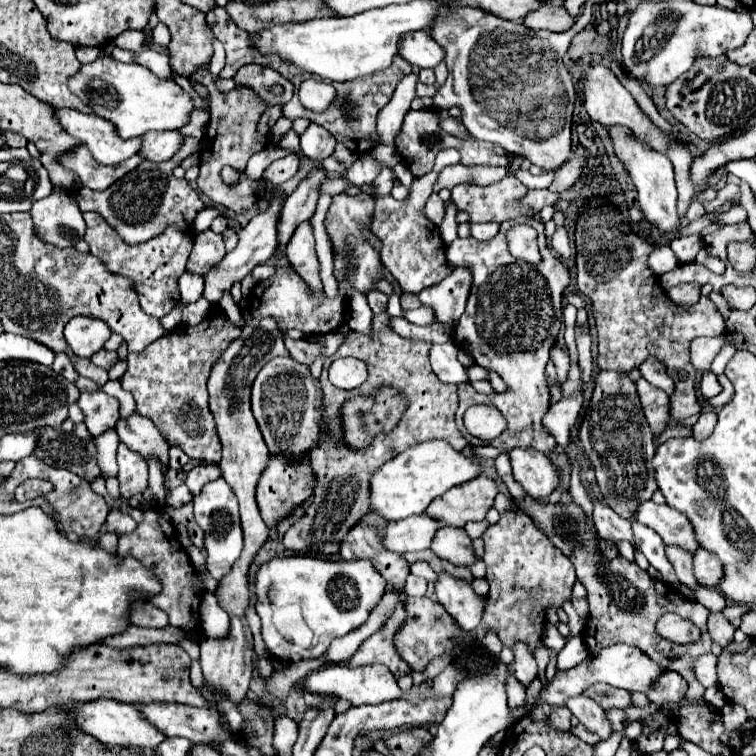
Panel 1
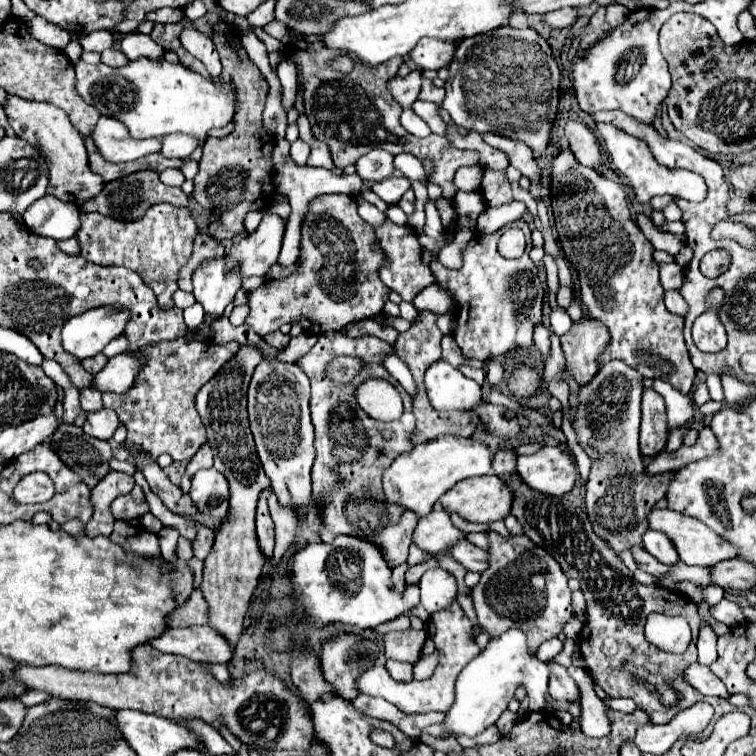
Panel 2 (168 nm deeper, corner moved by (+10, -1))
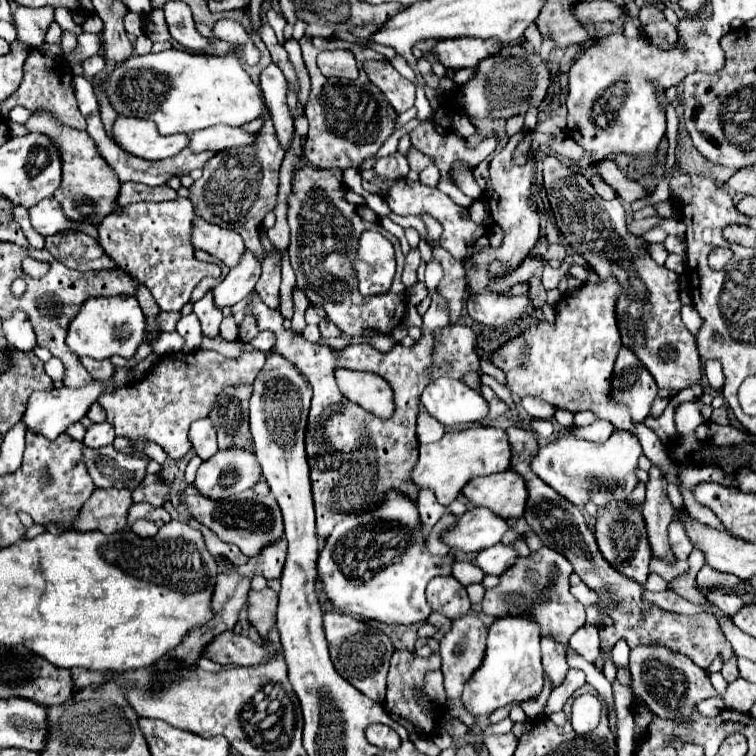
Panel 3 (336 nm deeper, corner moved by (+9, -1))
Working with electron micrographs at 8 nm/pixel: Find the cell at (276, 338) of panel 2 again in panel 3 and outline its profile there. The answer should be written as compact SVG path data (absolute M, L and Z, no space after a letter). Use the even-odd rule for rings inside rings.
M260 332L250 344L260 352L270 352L276 344L276 336L274 336L274 332Z

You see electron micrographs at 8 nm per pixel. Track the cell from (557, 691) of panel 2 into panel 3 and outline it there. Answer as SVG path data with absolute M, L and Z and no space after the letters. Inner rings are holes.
M542 638L542 666L554 686L558 686L568 672L566 648L560 642L554 642L552 638Z

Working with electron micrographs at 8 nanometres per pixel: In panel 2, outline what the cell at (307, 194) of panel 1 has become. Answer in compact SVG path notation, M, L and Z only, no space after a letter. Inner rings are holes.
M265 214L259 228L231 248L227 254L227 264L239 266L241 276L265 276L267 270L277 262L283 232L285 220L277 214Z

